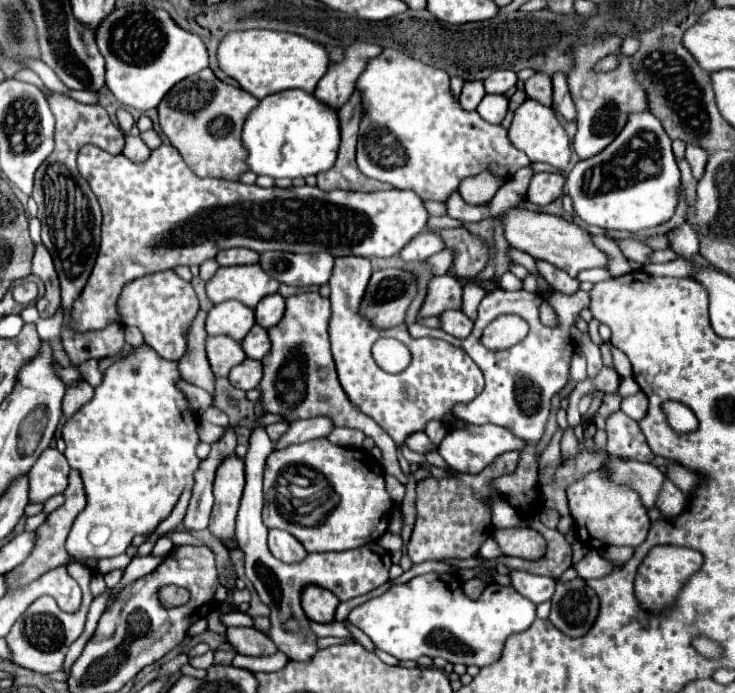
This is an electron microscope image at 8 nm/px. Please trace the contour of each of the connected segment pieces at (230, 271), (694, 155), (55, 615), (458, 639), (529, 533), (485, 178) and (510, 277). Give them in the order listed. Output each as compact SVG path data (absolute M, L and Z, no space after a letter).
M259 265L219 267L205 285L213 305L235 299L247 307L255 307L265 295L277 293L277 289L279 281L269 277Z
M687 143L687 147L685 147L685 157L687 157L687 161L691 163L693 177L695 177L695 179L701 179L703 173L705 173L705 165L707 165L709 155L707 155L697 143Z
M71 565L71 577L79 581L79 587L83 589L83 603L75 613L65 613L53 603L53 597L39 597L29 605L29 609L17 619L17 623L11 627L7 639L9 649L13 651L13 663L19 667L27 667L37 673L53 673L63 667L63 659L67 655L69 645L83 633L85 629L85 619L89 605L93 601L93 595L89 591L89 581L91 581L93 571L87 569L85 565Z
M427 573L413 577L411 581L403 585L389 587L381 597L375 597L359 607L355 607L347 621L355 627L359 627L377 649L403 659L419 659L421 655L427 657L443 657L451 663L463 663L463 665L477 665L485 667L499 659L499 653L503 651L503 643L509 635L525 631L535 621L535 605L527 601L523 595L515 593L511 587L503 587L499 583L491 583L485 587L479 599L469 599L463 589L457 575L441 575L441 573Z
M515 527L515 529L497 529L495 539L505 555L511 557L543 557L545 539L531 527Z
M483 171L479 175L467 177L459 183L461 197L471 205L483 205L493 199L497 189L503 185L499 177L495 177L491 171Z
M503 273L497 281L495 281L495 285L497 285L497 289L503 289L503 291L519 291L521 287L523 287L523 283L521 283L521 279L517 279L513 273Z

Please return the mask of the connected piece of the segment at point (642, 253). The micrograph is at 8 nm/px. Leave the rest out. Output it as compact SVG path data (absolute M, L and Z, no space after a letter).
M629 238L616 240L616 243L628 260L639 262L642 265L649 263L650 255L653 252L649 246Z

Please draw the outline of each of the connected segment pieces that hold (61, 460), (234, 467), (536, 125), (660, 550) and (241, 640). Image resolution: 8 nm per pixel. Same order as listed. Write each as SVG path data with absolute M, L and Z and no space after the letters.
M47 447L35 461L29 477L29 503L45 503L49 497L63 493L69 479L69 463L55 447Z
M231 453L221 461L213 483L215 505L211 511L209 529L219 541L231 539L235 533L235 517L243 495L243 487L245 487L245 463L241 457Z
M525 99L519 109L515 111L511 129L509 129L509 137L511 143L521 149L533 163L535 161L543 161L553 165L559 171L565 171L569 161L571 161L571 141L563 129L563 125L559 123L559 119L555 117L553 109L547 105L541 105L535 99Z
M669 545L653 547L643 559L643 563L639 565L637 577L635 577L635 595L639 597L639 603L643 605L643 609L649 613L661 613L669 609L681 585L687 581L687 577L699 571L701 563L703 563L703 555L699 551L691 551L687 547L669 547Z
M245 627L229 629L229 639L231 639L233 649L239 655L261 657L261 655L273 655L273 653L277 653L275 643L265 633L261 633L257 629L245 629Z

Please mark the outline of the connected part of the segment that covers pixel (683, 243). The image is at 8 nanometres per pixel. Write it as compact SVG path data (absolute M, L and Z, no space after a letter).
M683 223L677 229L671 229L667 233L667 239L669 239L669 249L673 249L683 259L693 257L697 253L697 249L699 249L697 233L687 223Z

